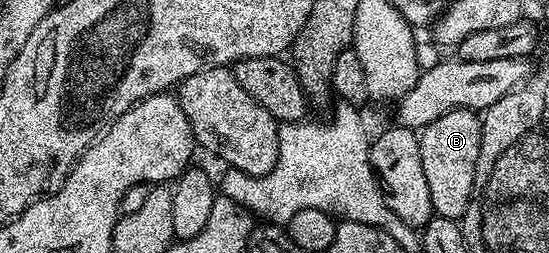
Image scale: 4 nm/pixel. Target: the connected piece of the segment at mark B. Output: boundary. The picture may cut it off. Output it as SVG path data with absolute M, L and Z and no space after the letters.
M472 109L447 111L420 130L419 155L423 159L423 175L427 175L427 191L431 191L431 207L438 217L460 219L465 216L473 197L475 167L481 146L481 117Z

